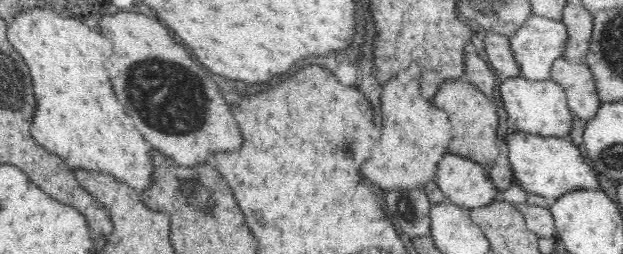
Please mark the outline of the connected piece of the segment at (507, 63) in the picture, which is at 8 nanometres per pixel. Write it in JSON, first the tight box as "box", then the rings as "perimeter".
{"box":[483,31,522,78],"perimeter":[[[486,31],[483,45],[488,64],[495,72],[508,78],[522,75],[512,49],[509,48],[508,35],[500,34],[498,31]]]}

